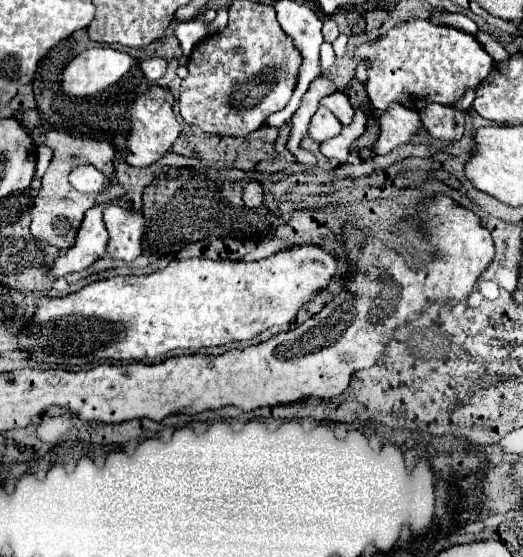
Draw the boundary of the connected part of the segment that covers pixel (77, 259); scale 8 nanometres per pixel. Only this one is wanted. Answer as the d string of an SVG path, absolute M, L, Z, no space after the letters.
M95 205L85 213L81 229L75 237L75 243L69 251L57 257L57 261L49 267L51 277L65 277L69 273L83 271L97 261L107 247L107 229L101 219L101 211L105 205Z

